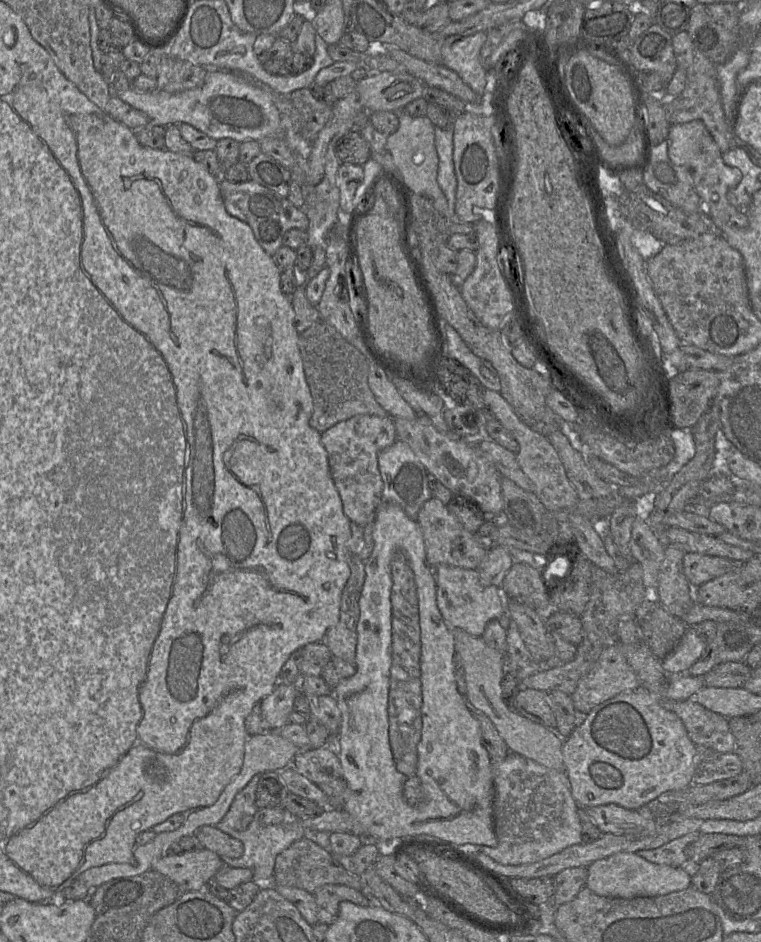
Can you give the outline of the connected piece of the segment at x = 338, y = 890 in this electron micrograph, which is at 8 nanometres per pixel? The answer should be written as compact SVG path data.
M326 884L312 894L317 904L318 923L327 925L336 920L342 901L350 901L361 907L371 905L371 901L363 893L345 885Z

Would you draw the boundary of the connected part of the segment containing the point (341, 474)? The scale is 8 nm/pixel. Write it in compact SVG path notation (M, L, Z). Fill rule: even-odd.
M366 414L355 415L336 423L321 433L321 443L327 452L330 472L341 497L344 514L350 521L362 527L368 522L374 521L376 510L382 504L383 481L378 467L378 455L396 440L394 419L389 415L384 417Z

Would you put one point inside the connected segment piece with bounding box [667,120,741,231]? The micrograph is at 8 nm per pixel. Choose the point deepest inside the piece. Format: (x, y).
(690, 145)

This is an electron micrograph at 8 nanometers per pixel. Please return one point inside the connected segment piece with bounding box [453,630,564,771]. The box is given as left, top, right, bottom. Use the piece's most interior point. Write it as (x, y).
(484, 667)

